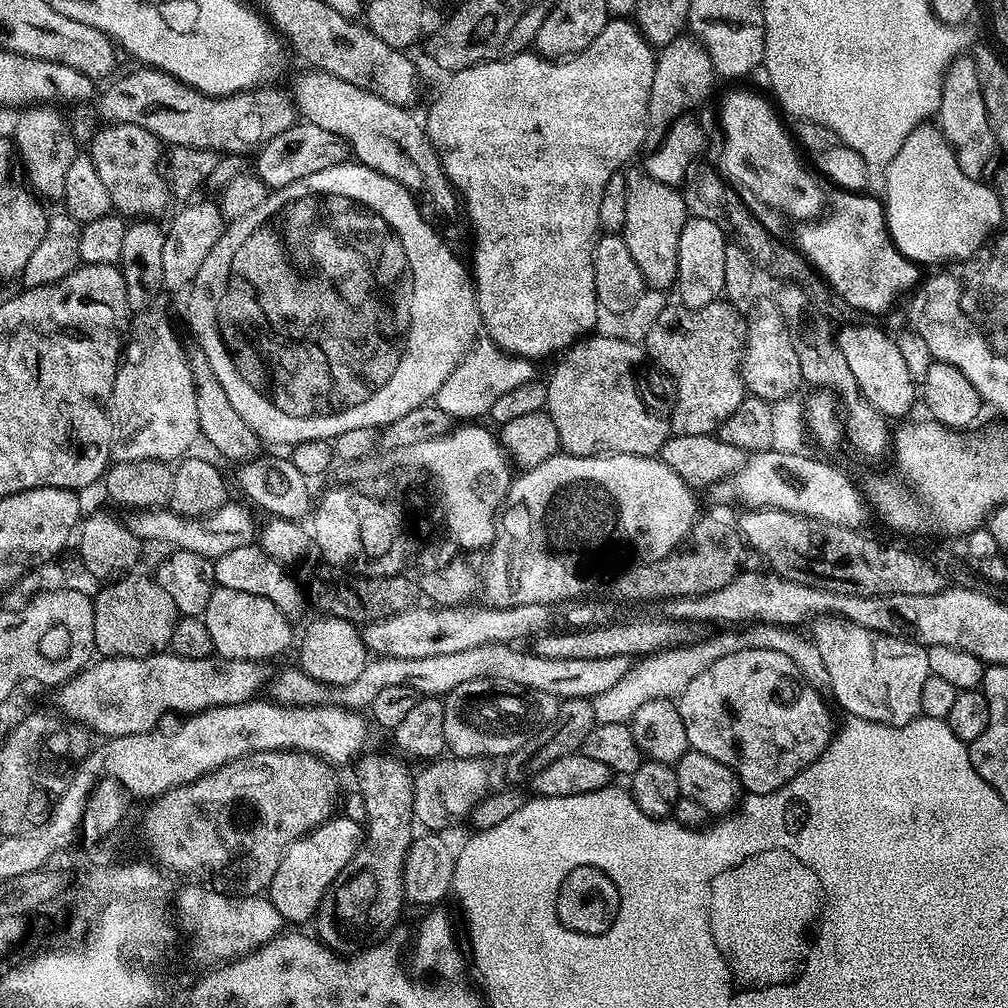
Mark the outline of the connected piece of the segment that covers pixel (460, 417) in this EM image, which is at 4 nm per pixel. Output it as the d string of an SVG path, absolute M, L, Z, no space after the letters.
M477 339L473 349L464 357L459 367L454 370L446 382L436 392L435 404L452 417L456 422L476 422L487 417L490 406L502 394L514 390L514 386L526 386L531 380L537 379L537 365L525 356L514 356L504 348L497 346L493 340Z

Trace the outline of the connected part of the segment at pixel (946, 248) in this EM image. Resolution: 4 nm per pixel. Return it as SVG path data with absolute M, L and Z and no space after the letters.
M923 122L917 125L906 142L902 142L902 150L894 154L894 162L890 162L884 177L886 186L882 193L882 203L888 217L888 233L896 243L897 250L917 265L940 266L945 262L967 260L975 256L993 239L994 233L1001 227L999 224L1006 220L995 187L988 185L987 188L980 184L984 182L977 177L964 173L956 161L956 151L935 123Z

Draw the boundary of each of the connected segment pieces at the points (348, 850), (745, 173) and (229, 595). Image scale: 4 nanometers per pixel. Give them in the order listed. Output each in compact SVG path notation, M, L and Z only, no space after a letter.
M336 814L292 842L286 854L282 854L282 862L278 862L278 870L274 870L274 878L266 890L266 899L274 906L274 910L278 910L284 921L292 926L304 926L300 924L307 920L309 923L315 917L326 890L334 878L346 870L346 862L354 858L365 835L363 823Z
M732 92L721 102L720 128L724 131L724 145L720 148L719 171L737 189L776 212L793 216L793 221L819 217L826 208L826 192L820 189L821 181L804 169L801 153L789 129L787 132L780 121L781 113L773 108L756 92Z
M216 586L210 594L210 600L202 615L206 622L206 630L210 630L210 642L212 651L217 656L223 656L225 660L258 660L271 661L271 656L284 652L292 644L293 625L274 606L274 602L266 602L266 598L258 598L258 594L245 594L242 590L230 590Z

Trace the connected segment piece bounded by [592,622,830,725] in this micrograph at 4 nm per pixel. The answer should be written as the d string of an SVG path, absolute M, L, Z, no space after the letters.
M755 622L755 624L743 625L736 629L726 628L717 632L720 633L714 634L704 640L700 640L686 646L678 644L659 653L652 653L647 657L639 659L633 665L633 668L629 669L629 672L627 672L622 679L619 679L614 686L610 687L609 690L603 691L602 694L593 697L592 706L595 721L599 724L606 725L629 723L634 713L637 712L638 708L642 706L643 703L652 700L678 698L685 692L686 686L688 686L694 678L698 677L699 674L702 674L703 670L708 670L714 662L718 662L721 658L726 658L727 655L741 652L741 650L750 650L754 654L766 653L776 656L778 656L778 654L782 654L783 656L781 657L787 661L787 663L797 666L798 672L802 674L804 680L807 681L812 689L824 692L830 687L830 675L828 671L826 671L826 665L824 665L824 661L820 655L817 644L807 633L802 634L800 633L800 630L795 627Z

